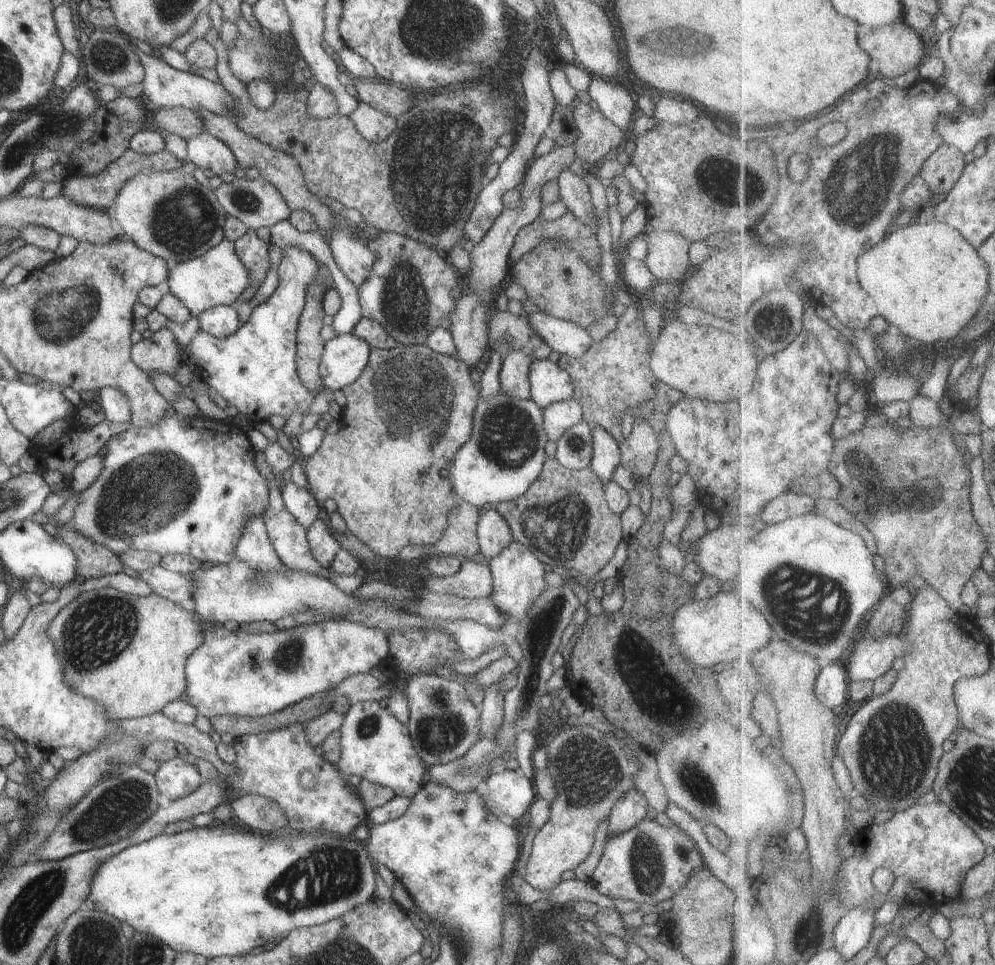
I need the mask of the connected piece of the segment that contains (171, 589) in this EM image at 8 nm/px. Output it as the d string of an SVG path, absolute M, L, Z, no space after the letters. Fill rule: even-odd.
M158 563L141 572L137 578L146 582L156 595L167 598L177 605L189 605L193 589L193 581L189 576L170 572Z

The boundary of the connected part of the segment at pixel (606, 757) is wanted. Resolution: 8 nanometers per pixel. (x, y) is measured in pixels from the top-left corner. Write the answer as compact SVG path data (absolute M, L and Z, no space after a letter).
M588 725L565 726L554 738L547 741L549 763L546 770L554 777L557 795L551 803L551 815L543 824L533 841L532 853L526 864L523 879L540 891L552 890L562 882L566 870L575 869L592 852L596 829L602 820L609 817L610 811L621 796L634 787L631 777L635 766L626 758L622 742L614 735L607 735Z

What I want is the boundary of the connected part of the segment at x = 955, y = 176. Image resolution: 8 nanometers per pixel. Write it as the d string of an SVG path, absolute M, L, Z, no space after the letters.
M944 143L929 158L922 173L932 190L942 197L958 184L967 164L965 152L957 146Z

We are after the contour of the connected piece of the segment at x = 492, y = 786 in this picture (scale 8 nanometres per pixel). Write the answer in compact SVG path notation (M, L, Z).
M502 767L493 771L485 781L488 797L483 802L492 815L507 823L527 816L536 794L532 791L533 783L524 774Z

